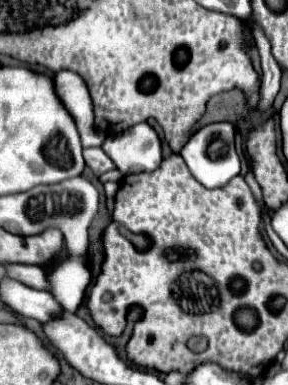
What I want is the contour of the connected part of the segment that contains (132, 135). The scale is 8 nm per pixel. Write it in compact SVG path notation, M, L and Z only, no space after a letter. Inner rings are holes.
M139 123L125 133L103 143L103 151L113 159L123 175L155 171L161 163L161 141L149 123Z

